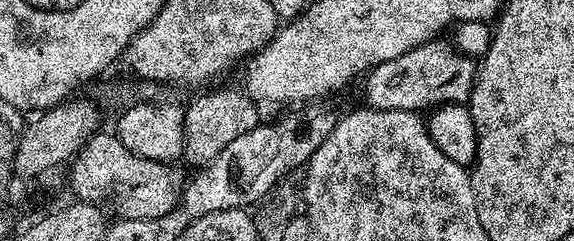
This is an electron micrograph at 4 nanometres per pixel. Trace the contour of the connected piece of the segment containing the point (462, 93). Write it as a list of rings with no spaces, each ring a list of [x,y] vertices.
[[[431,39],[414,48],[410,48],[400,56],[389,59],[369,69],[366,80],[365,103],[371,108],[405,108],[407,110],[422,110],[425,104],[437,106],[440,104],[466,104],[470,98],[470,91],[474,89],[474,78],[477,75],[475,61],[466,53],[460,52],[451,43]]]

